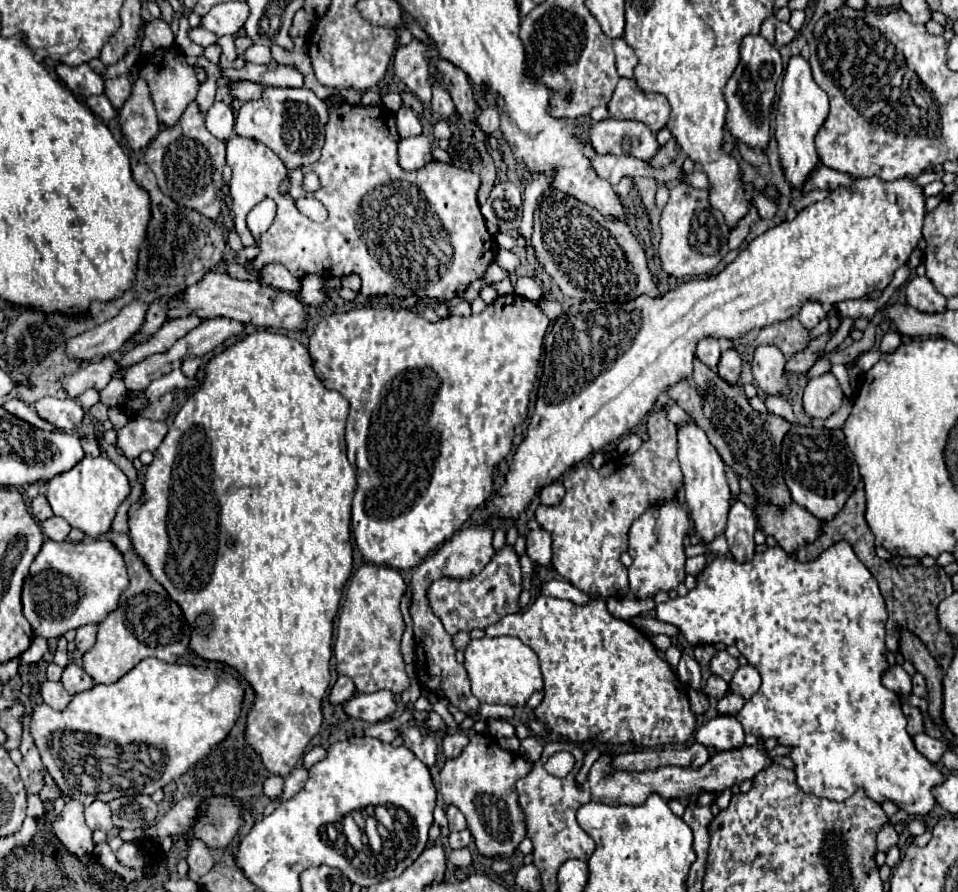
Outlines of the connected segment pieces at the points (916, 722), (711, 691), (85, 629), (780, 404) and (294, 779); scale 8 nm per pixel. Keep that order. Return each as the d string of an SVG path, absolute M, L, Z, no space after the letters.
M908 702L902 704L902 710L904 710L904 716L906 716L906 730L910 736L916 736L920 732L924 732L924 718L922 718L922 712L914 706L910 706Z
M712 674L712 676L708 678L706 686L704 686L704 694L720 700L722 696L726 696L726 692L728 692L728 684L726 684L720 676L714 676L714 674Z
M86 624L86 626L80 626L76 630L76 648L84 654L88 652L94 642L96 642L96 632L98 632L98 626L96 624Z
M767 397L764 399L767 411L769 413L781 416L788 420L791 424L796 425L797 419L794 416L791 404L782 398Z
M298 766L292 774L288 774L288 776L284 778L284 790L282 790L282 794L280 794L276 800L278 800L278 802L286 802L286 800L290 800L292 796L296 796L296 794L302 790L306 778L308 778L308 770L304 770L304 768Z

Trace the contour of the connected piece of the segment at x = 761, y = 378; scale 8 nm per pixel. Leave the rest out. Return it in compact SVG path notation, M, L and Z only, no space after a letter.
M762 344L754 348L752 374L758 382L758 388L762 388L768 396L788 394L784 364L786 364L786 358L776 346Z

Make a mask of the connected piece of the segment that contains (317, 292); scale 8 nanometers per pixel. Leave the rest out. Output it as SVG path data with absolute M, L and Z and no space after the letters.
M308 274L308 276L304 276L300 282L302 282L302 286L300 286L300 290L296 292L296 296L298 296L304 304L316 308L316 306L320 306L322 302L328 300L328 294L326 294L326 288L324 288L324 280L322 280L320 276Z

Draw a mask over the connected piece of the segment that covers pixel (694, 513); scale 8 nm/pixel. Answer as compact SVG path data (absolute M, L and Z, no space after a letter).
M688 424L680 428L678 458L680 458L682 472L684 472L686 506L694 522L694 530L704 542L712 542L714 538L724 534L726 520L728 520L728 508L730 508L730 488L724 476L724 462L698 424Z

